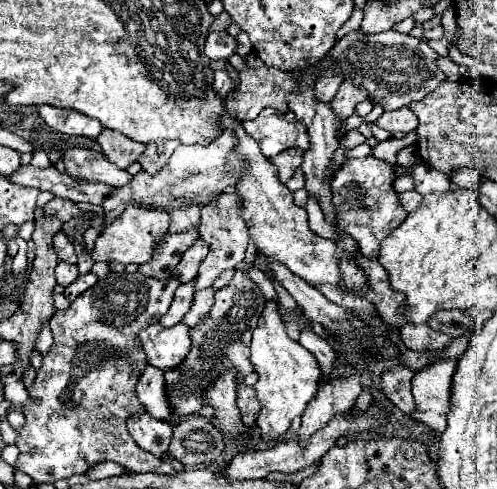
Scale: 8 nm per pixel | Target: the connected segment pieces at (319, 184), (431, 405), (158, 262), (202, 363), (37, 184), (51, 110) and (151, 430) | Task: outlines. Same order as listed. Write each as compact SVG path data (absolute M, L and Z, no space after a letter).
M313 86L311 90L303 90L303 94L291 94L291 102L289 102L289 108L295 112L297 120L303 122L307 126L307 134L309 134L309 140L311 140L311 146L309 150L303 154L303 172L305 172L305 178L307 178L307 192L311 192L319 206L323 208L325 212L325 218L333 220L335 222L335 208L331 206L331 188L329 188L329 178L333 174L327 172L327 166L333 158L333 152L337 150L339 146L339 140L335 138L335 130L339 126L339 120L335 118L333 110L329 110L329 104L321 104L321 102L315 102L315 92L313 92Z
M441 360L415 372L413 396L419 406L415 420L431 426L435 432L447 428L447 414L451 412L451 384L457 370L457 360Z
M191 226L189 230L177 232L177 234L165 234L153 248L153 256L149 262L139 266L139 272L157 280L169 278L175 270L175 266L179 264L183 252L191 246L191 242L197 242L199 236L199 226Z
M241 270L235 272L229 286L219 290L215 294L215 304L207 318L199 322L199 326L191 328L191 350L183 358L183 362L173 368L165 370L165 392L167 400L173 410L173 422L191 416L195 412L201 412L207 402L203 398L207 386L215 382L215 378L223 376L227 370L235 370L235 382L241 384L247 374L253 372L253 366L249 362L249 342L251 342L251 330L257 326L259 314L263 310L263 294L259 286L247 278Z
M21 166L11 176L11 180L19 182L23 186L49 190L55 196L63 196L73 202L89 202L89 204L103 202L103 198L107 196L107 190L111 190L111 186L103 186L99 182L75 182L71 176L67 176L65 172L59 172L53 166L49 166L49 168Z
M39 106L39 116L45 120L45 124L55 132L65 134L77 134L77 136L89 136L97 138L103 130L101 122L95 118L89 118L77 110L71 108L55 108L55 106Z
M141 414L141 416L129 416L127 418L127 430L131 434L131 438L137 442L137 446L141 446L143 450L161 456L169 442L171 442L171 434L173 428L163 422L163 420L155 420L149 414Z

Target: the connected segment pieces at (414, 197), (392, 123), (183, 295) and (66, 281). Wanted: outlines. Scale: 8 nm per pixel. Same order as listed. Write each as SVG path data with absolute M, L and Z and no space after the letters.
M415 190L413 192L401 192L399 194L399 200L405 206L407 212L413 212L415 206L417 206L417 202L421 202L421 194L415 192Z
M405 106L405 108L399 108L395 112L383 112L381 118L375 122L379 128L395 134L395 132L411 132L417 128L417 118L415 114Z
M193 282L189 284L181 284L177 290L175 290L175 298L171 302L171 308L167 314L163 314L163 318L159 318L159 324L169 328L169 326L175 326L181 322L181 318L189 312L193 304Z
M59 262L57 268L55 268L55 278L57 278L57 284L61 284L61 286L69 286L71 282L75 282L77 276L79 276L79 272L77 272L77 264Z

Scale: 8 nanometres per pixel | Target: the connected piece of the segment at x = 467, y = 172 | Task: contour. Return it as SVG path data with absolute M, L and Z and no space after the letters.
M462 168L453 172L451 181L462 188L478 188L481 175L475 168Z

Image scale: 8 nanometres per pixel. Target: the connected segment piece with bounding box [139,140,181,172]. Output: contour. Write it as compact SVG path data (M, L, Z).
M165 140L165 150L159 154L157 152L157 144L147 144L147 150L141 154L141 158L139 158L139 162L141 162L141 166L143 168L147 168L149 172L155 172L155 170L159 170L159 168L163 168L173 154L173 150L179 146L181 142L179 140Z

